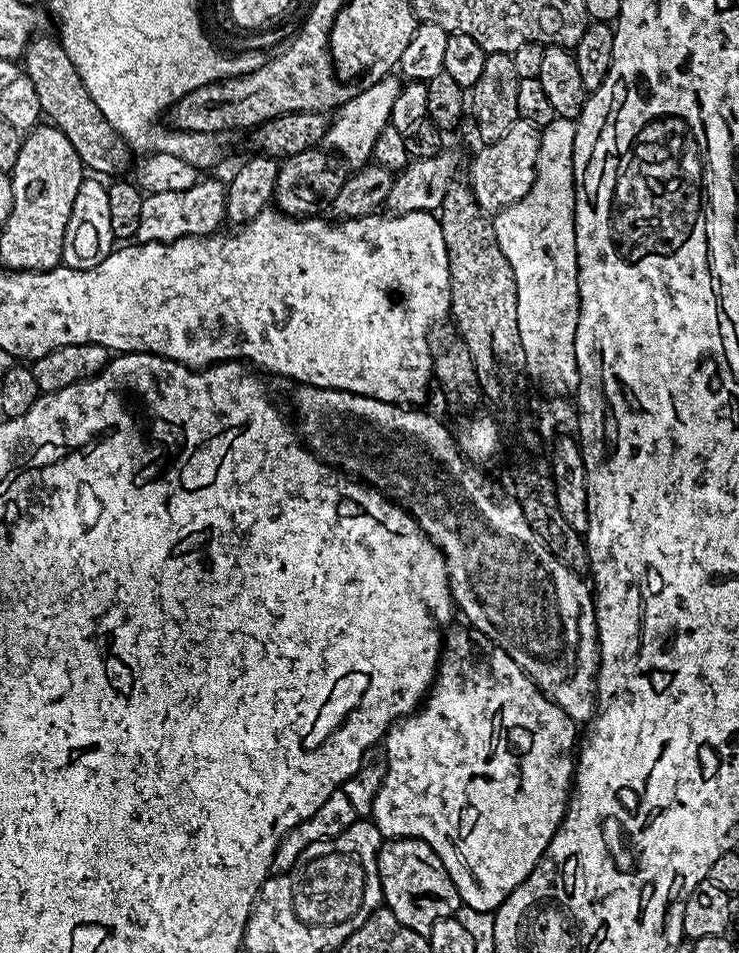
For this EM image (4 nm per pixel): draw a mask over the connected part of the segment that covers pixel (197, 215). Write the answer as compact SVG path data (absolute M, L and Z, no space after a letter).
M197 179L190 190L153 192L142 202L142 222L138 222L136 240L142 244L169 244L187 236L211 236L225 223L227 198L225 185L216 180Z

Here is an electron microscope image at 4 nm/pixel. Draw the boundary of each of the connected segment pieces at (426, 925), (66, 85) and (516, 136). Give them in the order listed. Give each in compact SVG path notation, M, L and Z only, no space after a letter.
M388 838L380 845L378 878L383 903L402 922L415 932L429 933L436 922L450 919L459 913L462 905L460 895L446 870L442 858L426 846L424 840Z
M37 34L28 41L22 57L22 72L34 84L43 115L66 134L89 173L116 178L124 174L128 167L128 171L133 167L133 149L128 147L118 130L114 130L114 126L102 118L102 110L94 106L90 90L82 86L82 78L78 78L78 70L74 62L70 62L70 54L66 54L55 35Z
M518 119L502 138L485 143L484 149L472 160L472 192L485 214L501 212L506 206L526 198L530 186L536 180L536 165L540 162L541 129Z

